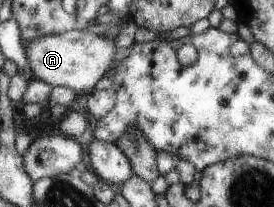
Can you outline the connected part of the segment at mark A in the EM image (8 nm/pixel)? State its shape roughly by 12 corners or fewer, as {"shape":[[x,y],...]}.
{"shape":[[70,29],[22,47],[34,79],[80,93],[110,68],[114,39]]}

